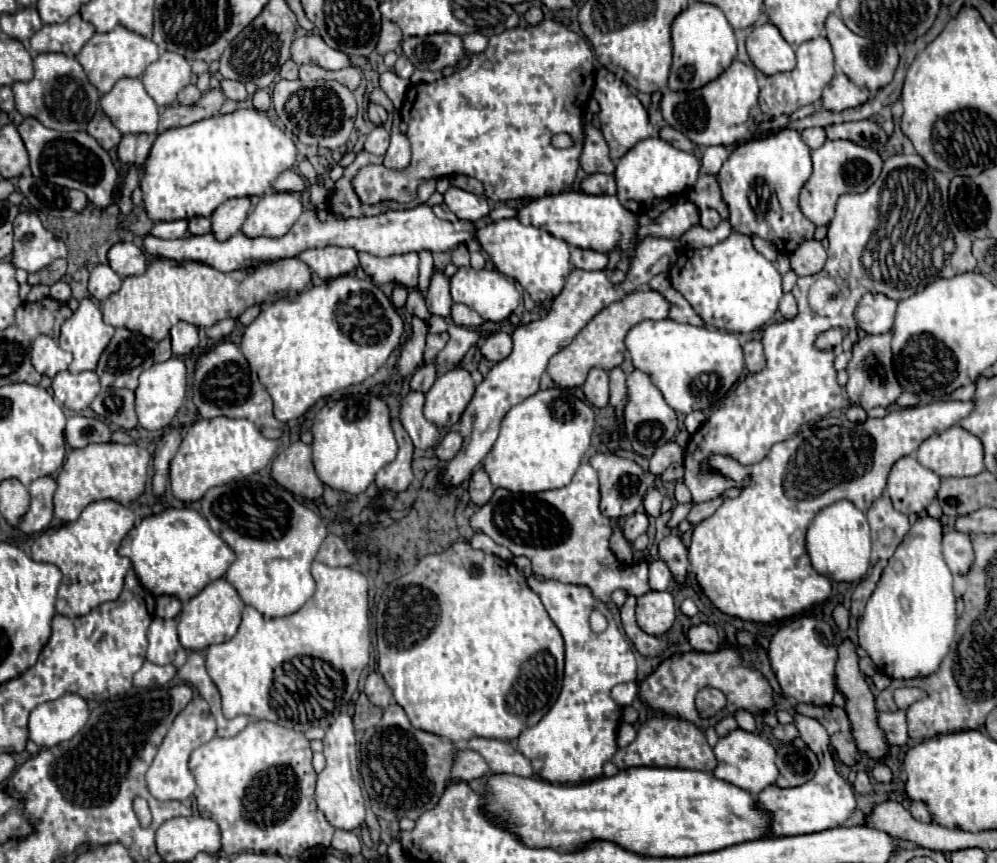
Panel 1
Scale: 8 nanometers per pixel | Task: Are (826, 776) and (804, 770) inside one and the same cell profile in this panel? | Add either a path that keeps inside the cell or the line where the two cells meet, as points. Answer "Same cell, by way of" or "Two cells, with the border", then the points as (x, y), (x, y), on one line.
Two cells, with the border (776, 783), (776, 786), (780, 788), (793, 788), (807, 784), (812, 780), (819, 768), (819, 760), (817, 753), (807, 747)

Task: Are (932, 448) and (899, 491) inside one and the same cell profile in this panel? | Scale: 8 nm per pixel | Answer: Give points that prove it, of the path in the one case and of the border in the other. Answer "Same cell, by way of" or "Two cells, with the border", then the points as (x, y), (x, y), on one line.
Two cells, with the border (914, 454), (915, 457), (920, 461), (920, 464), (923, 464), (926, 468), (928, 468), (928, 470), (932, 470), (932, 472), (935, 472), (941, 479)

